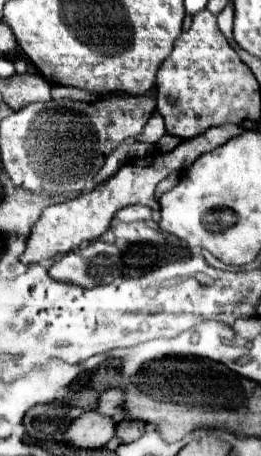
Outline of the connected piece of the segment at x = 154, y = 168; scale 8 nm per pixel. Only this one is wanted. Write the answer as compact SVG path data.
M233 123L213 127L213 129L201 133L197 137L193 137L193 139L181 141L169 153L155 153L155 155L147 155L145 159L135 159L135 161L125 163L111 179L97 185L89 193L81 193L79 197L75 197L71 201L45 207L39 221L33 225L33 229L31 229L31 233L27 237L27 247L25 247L23 255L19 257L19 261L25 263L25 265L39 263L43 259L53 259L59 253L69 253L75 247L79 247L83 241L99 239L109 229L113 215L119 209L127 207L127 205L141 203L141 205L147 205L151 209L159 209L159 203L155 199L155 189L157 189L159 181L163 181L165 177L169 177L175 171L187 169L199 155L227 143L231 137L241 135L243 131L245 131L243 125L233 125Z

